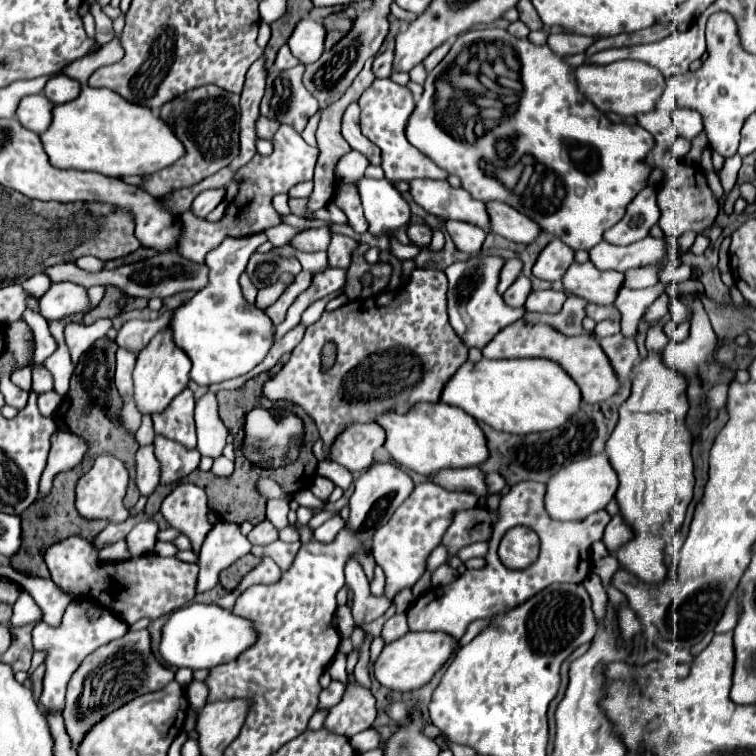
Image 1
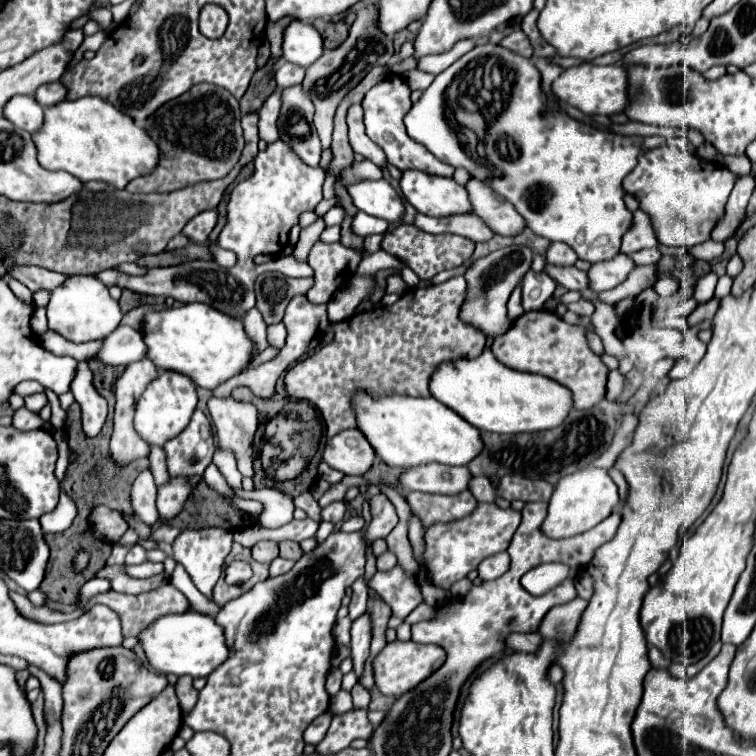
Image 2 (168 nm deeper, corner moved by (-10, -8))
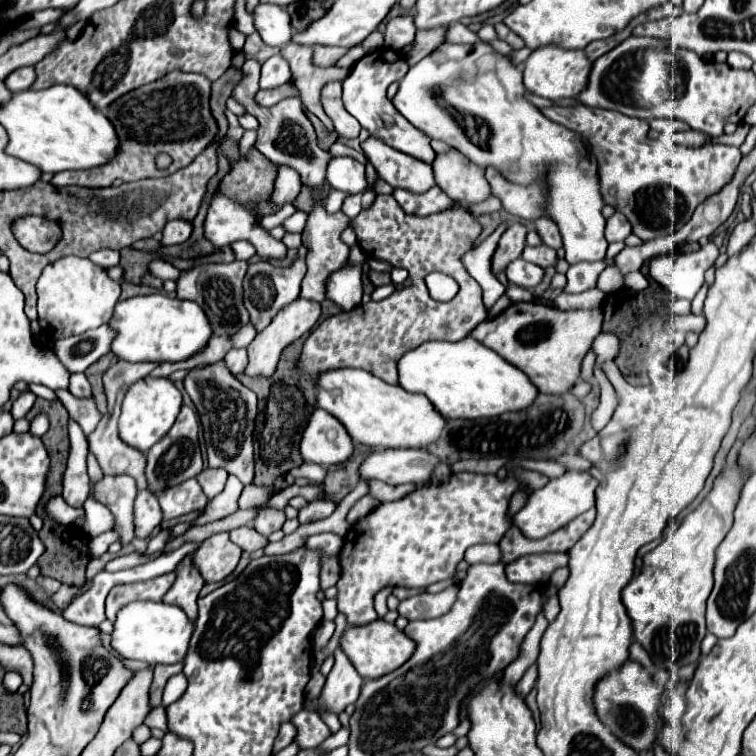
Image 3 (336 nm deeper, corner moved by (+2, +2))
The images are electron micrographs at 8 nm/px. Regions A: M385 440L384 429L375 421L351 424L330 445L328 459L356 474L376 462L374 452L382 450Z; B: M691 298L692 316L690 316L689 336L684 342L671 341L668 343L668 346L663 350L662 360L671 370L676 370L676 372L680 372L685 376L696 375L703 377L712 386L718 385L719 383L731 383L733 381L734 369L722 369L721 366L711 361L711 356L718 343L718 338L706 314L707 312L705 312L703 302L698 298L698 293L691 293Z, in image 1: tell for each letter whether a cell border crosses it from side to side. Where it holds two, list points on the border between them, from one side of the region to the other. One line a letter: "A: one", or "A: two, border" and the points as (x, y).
A: one
B: one

